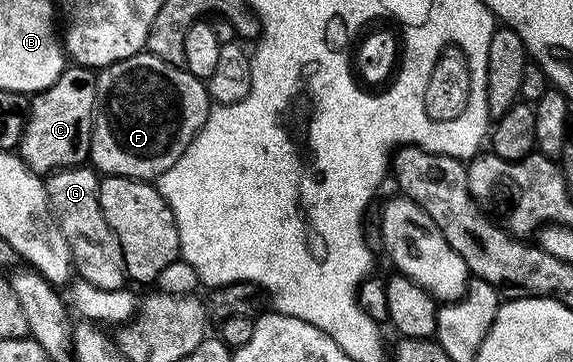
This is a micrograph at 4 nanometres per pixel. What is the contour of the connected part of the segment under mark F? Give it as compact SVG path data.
M142 51L100 70L95 77L97 112L93 118L93 142L89 161L98 174L111 177L136 177L149 181L162 177L187 151L195 135L207 123L211 98L206 82L191 75L182 66L163 63L148 51Z

